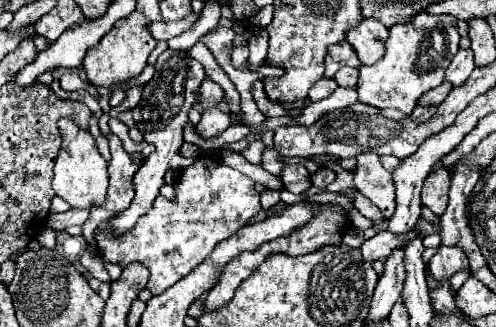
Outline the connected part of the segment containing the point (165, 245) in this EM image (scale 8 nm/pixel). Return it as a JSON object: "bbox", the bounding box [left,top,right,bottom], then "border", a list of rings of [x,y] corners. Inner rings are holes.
{"bbox":[96,154,260,296],"border":[[[210,154],[198,156],[192,166],[182,170],[178,184],[174,184],[174,192],[176,196],[172,200],[156,196],[152,208],[142,214],[126,234],[112,234],[110,220],[104,220],[100,224],[104,228],[98,230],[96,236],[98,252],[104,262],[118,264],[120,268],[140,262],[150,270],[146,288],[154,296],[182,280],[194,266],[210,256],[220,240],[230,238],[260,212],[256,182]]]}

